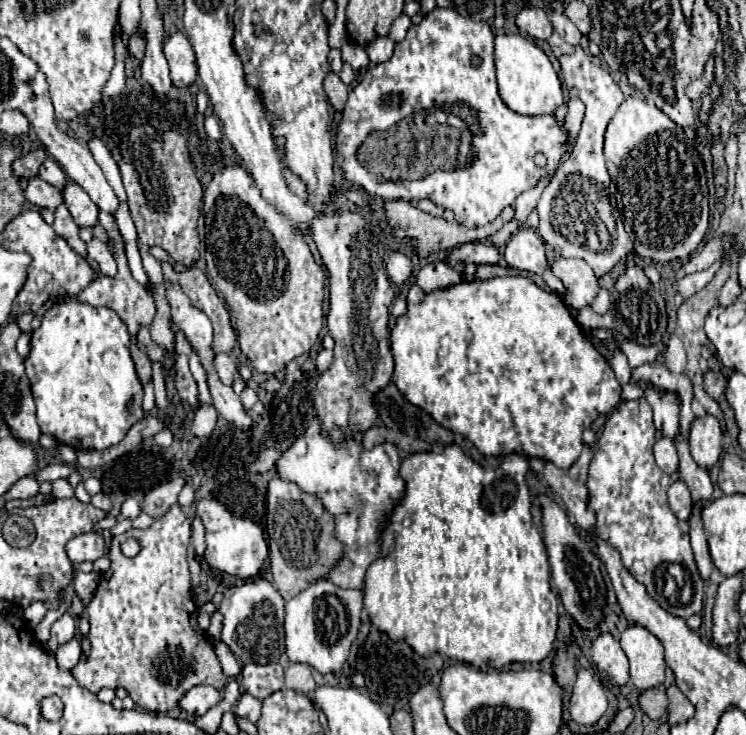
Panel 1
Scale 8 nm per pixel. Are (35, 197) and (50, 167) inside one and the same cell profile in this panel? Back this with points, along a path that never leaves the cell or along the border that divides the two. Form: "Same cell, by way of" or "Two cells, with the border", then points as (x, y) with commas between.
Two cells, with the border (38, 175), (42, 177), (43, 180), (46, 180), (47, 182), (54, 184), (58, 189), (60, 189), (61, 192)

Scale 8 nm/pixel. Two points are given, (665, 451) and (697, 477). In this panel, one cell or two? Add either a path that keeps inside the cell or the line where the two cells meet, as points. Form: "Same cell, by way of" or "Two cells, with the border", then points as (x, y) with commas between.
Two cells, with the border (675, 441), (675, 446), (679, 457), (679, 467), (676, 476)

